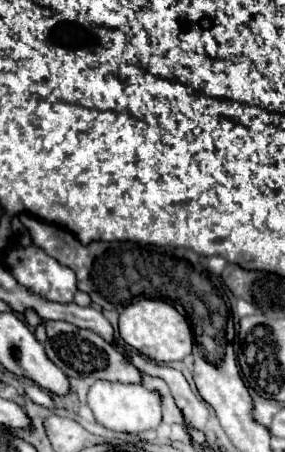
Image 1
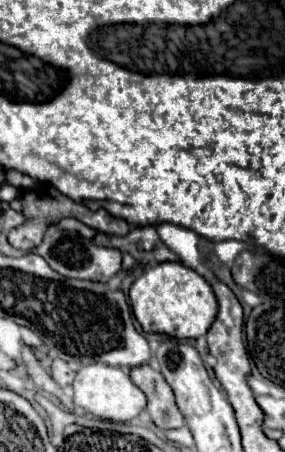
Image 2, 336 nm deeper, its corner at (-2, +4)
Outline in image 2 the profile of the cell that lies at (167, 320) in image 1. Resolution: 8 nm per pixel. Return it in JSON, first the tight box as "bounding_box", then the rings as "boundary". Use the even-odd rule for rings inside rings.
{"bounding_box":[130,262,218,340],"boundary":[[[180,262],[156,264],[136,278],[130,286],[130,304],[144,332],[166,334],[178,340],[204,336],[218,312],[216,296],[210,284],[196,270],[186,268]]]}

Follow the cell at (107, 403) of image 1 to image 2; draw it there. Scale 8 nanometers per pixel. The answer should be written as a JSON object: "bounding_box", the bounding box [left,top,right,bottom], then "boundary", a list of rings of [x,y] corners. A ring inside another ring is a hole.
{"bounding_box":[74,364,146,422],"boundary":[[[88,364],[80,368],[74,378],[74,404],[102,420],[130,422],[146,408],[146,396],[138,386],[132,384],[130,376],[122,368],[104,366],[104,364]]]}

